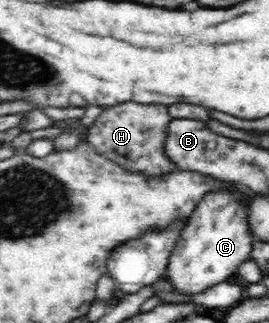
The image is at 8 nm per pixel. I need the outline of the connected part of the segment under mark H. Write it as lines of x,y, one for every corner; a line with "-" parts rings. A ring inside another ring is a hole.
117,103
102,108
101,114
92,126
85,131
84,142
92,144
99,154
115,163
128,168
129,171
141,171
145,175
161,175
175,171
176,167
163,152
165,129
171,116
167,105
141,105
141,103

